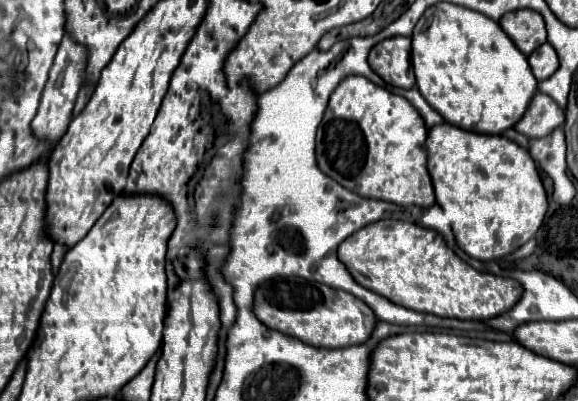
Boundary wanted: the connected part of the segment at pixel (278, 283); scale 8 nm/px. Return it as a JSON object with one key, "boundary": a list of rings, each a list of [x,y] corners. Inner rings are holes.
{"boundary":[[[285,277],[263,283],[255,293],[255,315],[267,327],[299,337],[303,343],[315,347],[361,345],[371,337],[377,325],[377,317],[365,301],[347,291],[339,291],[323,283],[311,283],[301,277]]]}

